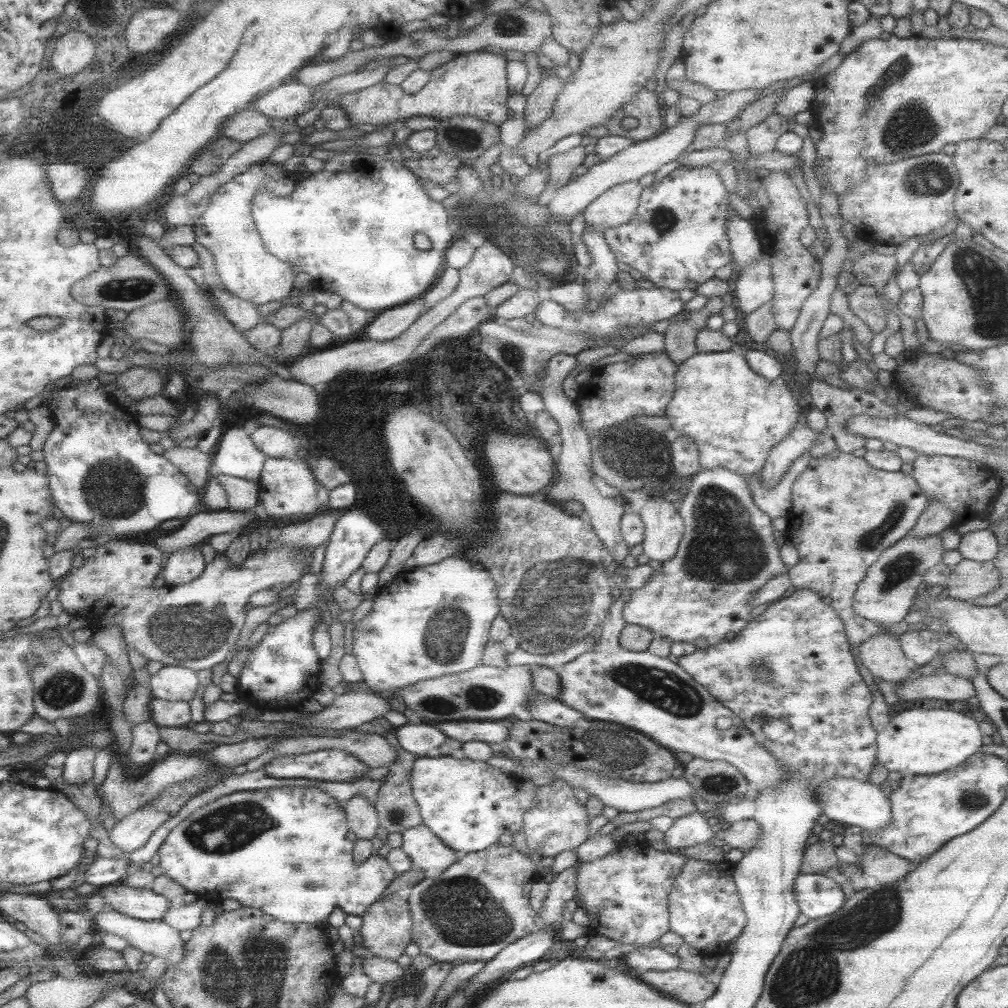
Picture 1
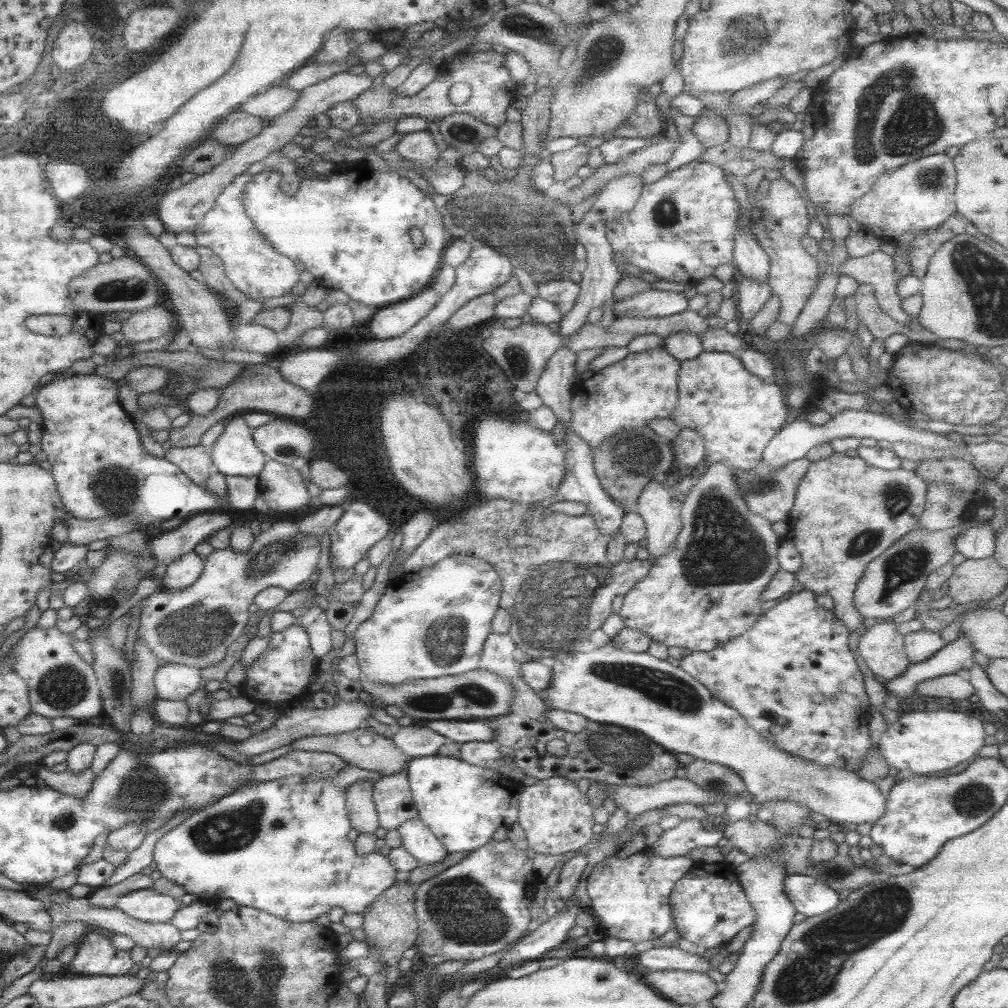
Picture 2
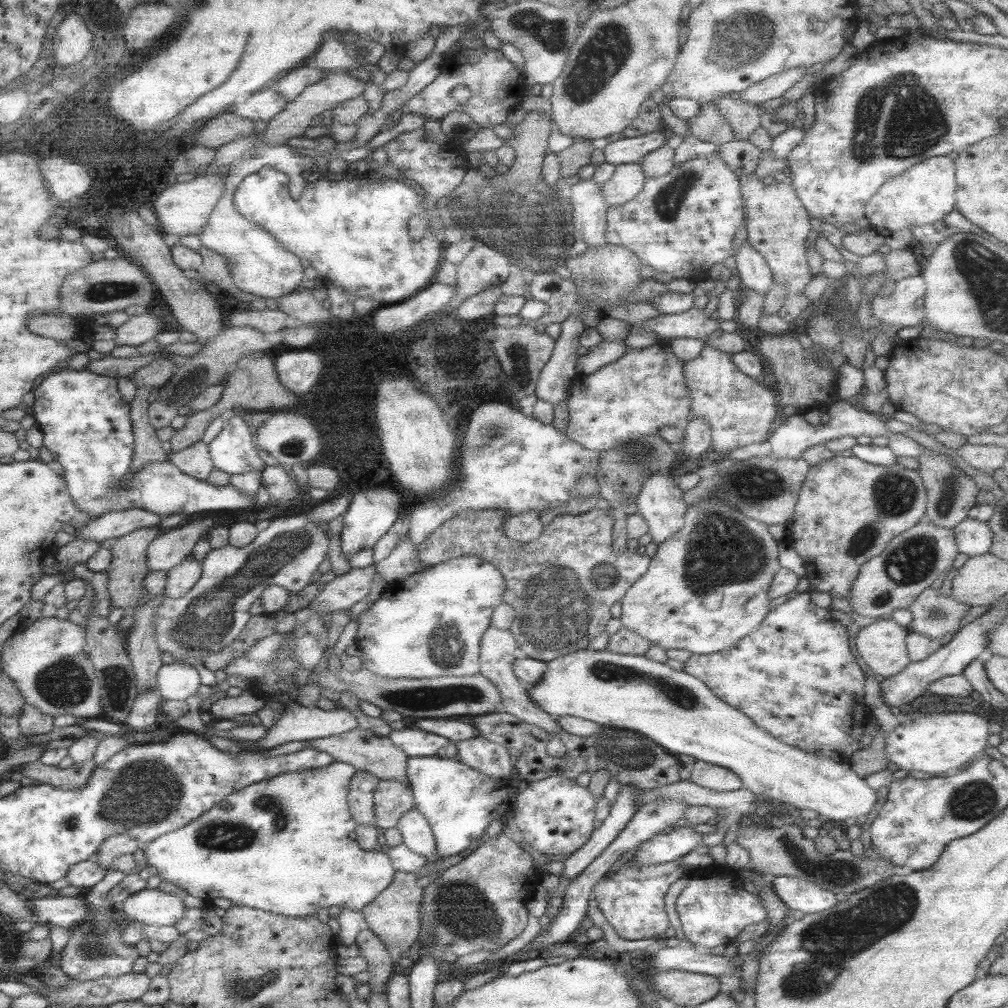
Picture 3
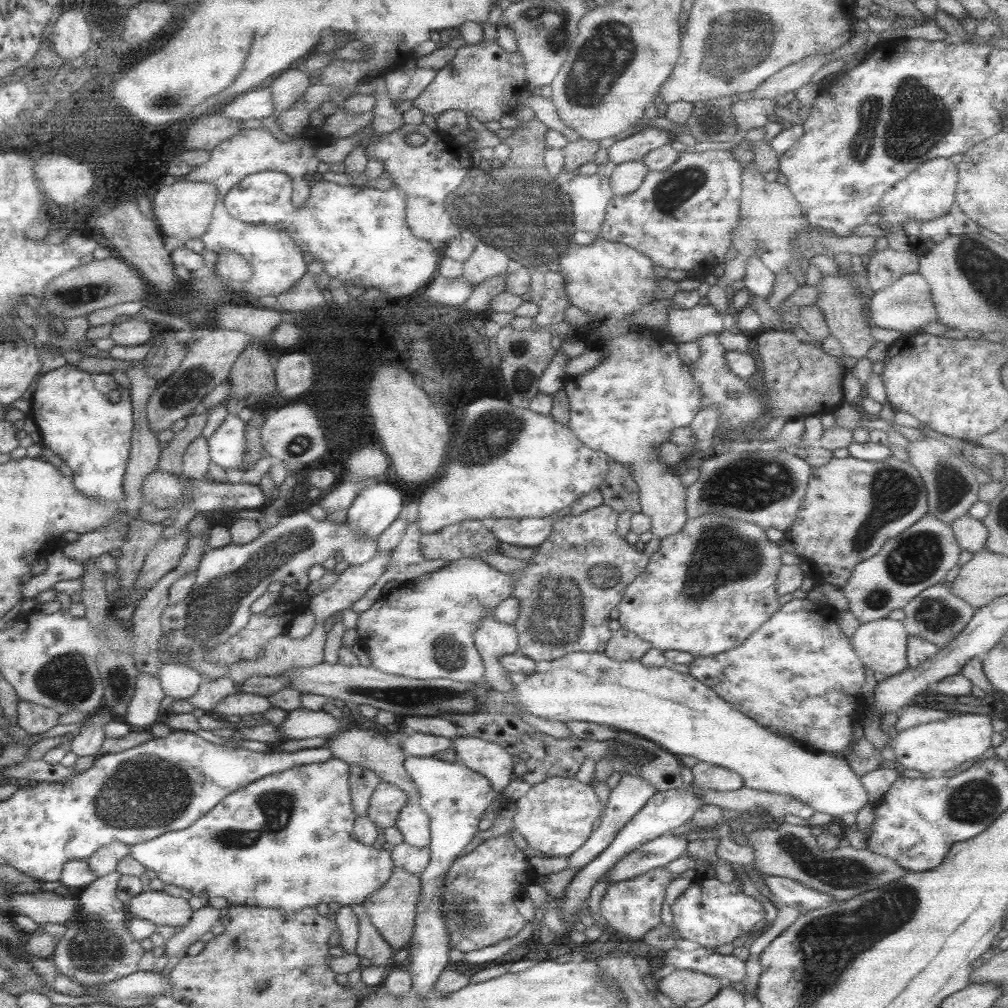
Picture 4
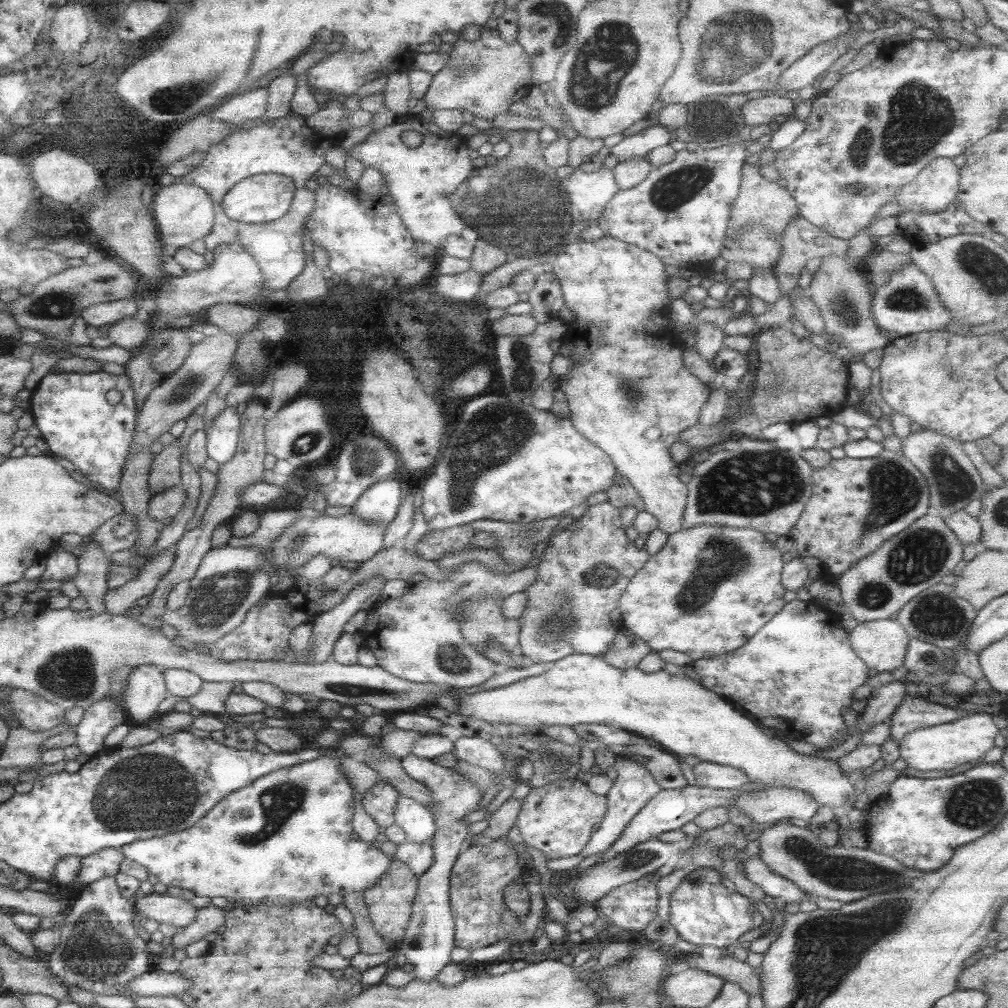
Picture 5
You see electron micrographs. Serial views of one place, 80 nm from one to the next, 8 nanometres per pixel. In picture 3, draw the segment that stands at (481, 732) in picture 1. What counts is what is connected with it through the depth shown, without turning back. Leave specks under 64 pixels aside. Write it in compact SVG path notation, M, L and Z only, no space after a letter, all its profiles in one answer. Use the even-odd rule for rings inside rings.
M421 718L417 720L415 728L442 736L451 742L475 738L477 731L471 723L457 720L457 718Z

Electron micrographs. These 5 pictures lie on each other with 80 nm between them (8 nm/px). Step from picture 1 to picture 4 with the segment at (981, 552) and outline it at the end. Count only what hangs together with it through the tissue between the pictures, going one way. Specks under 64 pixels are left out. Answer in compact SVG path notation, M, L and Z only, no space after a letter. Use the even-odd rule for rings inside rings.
M966 513L953 519L949 526L961 551L976 554L985 549L988 532L980 520L973 519Z

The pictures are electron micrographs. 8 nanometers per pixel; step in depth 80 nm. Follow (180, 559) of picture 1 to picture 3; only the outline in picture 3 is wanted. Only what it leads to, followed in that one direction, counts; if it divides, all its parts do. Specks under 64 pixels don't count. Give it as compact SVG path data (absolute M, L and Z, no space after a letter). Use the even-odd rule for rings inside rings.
M191 556L185 557L178 566L167 570L162 594L167 598L179 598L195 584L199 575L199 564Z

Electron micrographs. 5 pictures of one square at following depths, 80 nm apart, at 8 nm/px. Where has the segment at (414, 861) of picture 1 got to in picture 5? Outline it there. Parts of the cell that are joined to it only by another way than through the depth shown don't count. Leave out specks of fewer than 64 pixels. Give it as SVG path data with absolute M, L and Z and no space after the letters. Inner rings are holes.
M399 795L393 809L394 825L403 832L406 841L428 843L434 826L430 810L422 804Z

